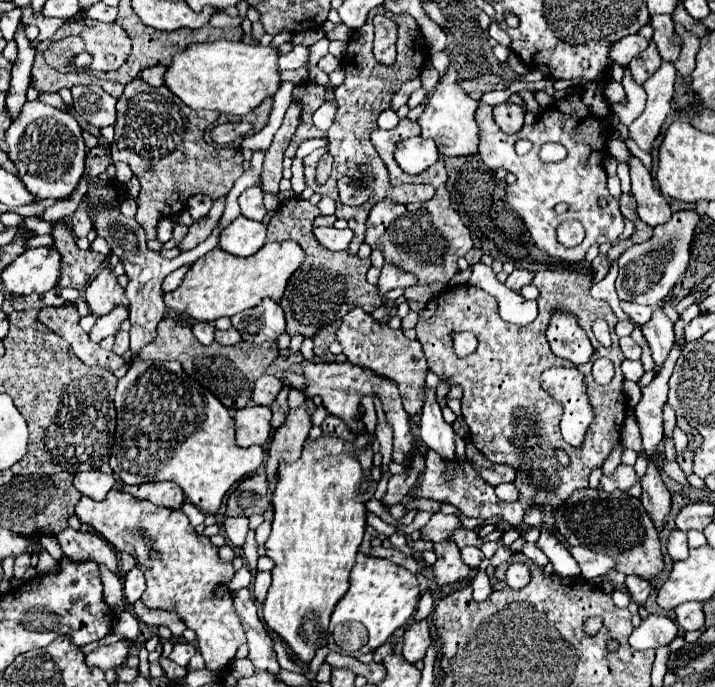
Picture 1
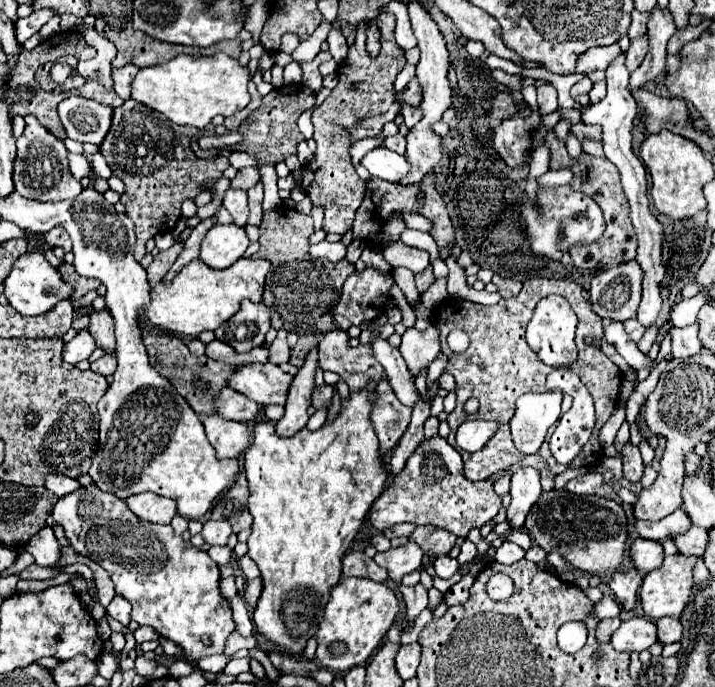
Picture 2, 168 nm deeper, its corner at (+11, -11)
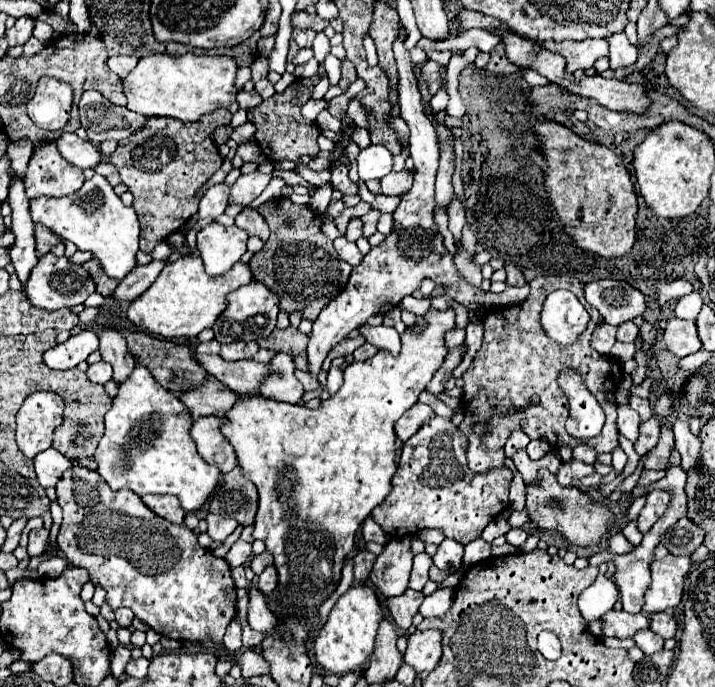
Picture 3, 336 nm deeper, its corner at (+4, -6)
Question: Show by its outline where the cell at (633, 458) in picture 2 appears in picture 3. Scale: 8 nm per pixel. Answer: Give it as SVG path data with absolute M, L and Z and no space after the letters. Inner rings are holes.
M618 404L618 430L632 442L638 438L638 426L640 418L638 412L632 410L628 404Z

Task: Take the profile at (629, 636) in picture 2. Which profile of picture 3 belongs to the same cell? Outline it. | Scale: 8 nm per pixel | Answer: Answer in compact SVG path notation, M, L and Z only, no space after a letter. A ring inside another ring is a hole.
M608 610L604 616L602 632L604 636L616 636L616 638L630 638L638 630L648 628L648 618L644 614L628 614L624 610Z

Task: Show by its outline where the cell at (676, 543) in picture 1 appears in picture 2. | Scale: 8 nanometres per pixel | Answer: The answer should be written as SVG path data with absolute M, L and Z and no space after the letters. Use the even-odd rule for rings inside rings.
M637 539L631 545L631 559L637 565L639 571L647 573L647 571L655 571L657 567L661 567L665 553L663 553L663 545L657 541L645 541L645 539Z

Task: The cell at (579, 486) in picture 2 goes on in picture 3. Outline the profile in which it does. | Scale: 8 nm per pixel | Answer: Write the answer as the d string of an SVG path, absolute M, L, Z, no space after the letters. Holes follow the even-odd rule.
M570 460L570 462L560 462L556 478L562 486L578 486L578 480L584 476L594 474L594 466L592 464L584 464L580 460Z

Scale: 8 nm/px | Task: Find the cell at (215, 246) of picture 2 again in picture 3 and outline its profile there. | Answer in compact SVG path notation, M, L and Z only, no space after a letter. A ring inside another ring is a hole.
M208 224L196 234L196 246L200 258L206 266L210 276L220 276L236 264L242 254L246 252L248 234L238 226L222 226L222 224Z

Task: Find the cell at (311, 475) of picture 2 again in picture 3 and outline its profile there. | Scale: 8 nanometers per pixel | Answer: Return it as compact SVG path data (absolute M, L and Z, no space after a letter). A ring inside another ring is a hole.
M430 306L428 312L422 316L422 320L414 328L404 330L404 334L402 334L402 350L400 350L398 356L388 354L388 350L378 350L378 354L368 358L368 360L352 362L344 370L344 384L340 386L340 390L334 396L330 396L328 400L324 400L316 410L310 410L310 408L306 408L302 404L284 404L284 402L278 402L278 400L272 400L272 398L264 398L260 394L250 394L250 396L240 396L236 400L236 404L232 406L232 410L228 410L228 414L224 414L226 424L222 424L220 430L228 438L228 442L234 446L236 462L242 468L244 476L248 480L252 480L254 486L258 488L260 502L258 502L258 514L256 514L254 534L252 536L256 540L264 540L266 542L266 550L270 550L274 554L274 566L278 570L276 600L278 600L278 606L282 610L286 610L290 614L296 614L296 616L312 616L312 614L318 612L318 606L336 590L336 586L340 582L340 572L342 572L344 560L354 548L354 538L356 538L358 528L370 516L370 512L376 506L380 506L384 502L384 498L390 494L390 486L392 486L390 480L396 474L396 434L394 434L394 424L410 406L414 406L418 402L420 392L424 392L424 388L432 380L434 372L442 366L442 362L444 362L444 358L448 354L448 346L444 342L444 334L450 332L454 328L454 324L456 324L456 312L452 308L436 310L436 308Z

